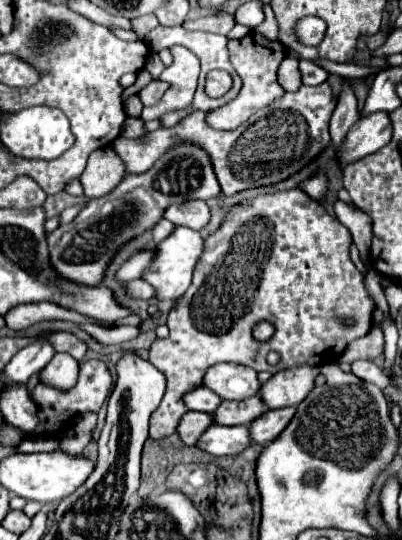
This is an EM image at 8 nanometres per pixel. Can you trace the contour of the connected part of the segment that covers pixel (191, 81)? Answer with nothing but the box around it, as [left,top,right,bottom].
[144,47,200,121]

